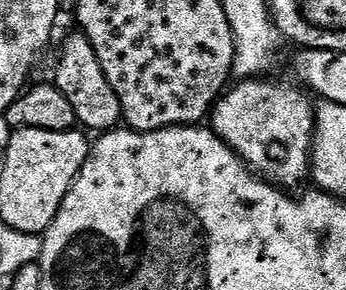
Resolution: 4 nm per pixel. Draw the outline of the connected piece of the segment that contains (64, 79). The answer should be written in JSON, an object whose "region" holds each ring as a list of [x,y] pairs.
{"region":[[[75,30],[75,33],[64,42],[53,83],[61,90],[61,94],[65,94],[65,98],[69,98],[75,119],[80,125],[84,124],[82,125],[84,129],[89,128],[95,130],[97,134],[102,134],[114,131],[120,125],[123,117],[120,99],[113,93],[113,88],[105,77],[100,62],[97,61],[96,51],[87,41],[83,31]]]}

